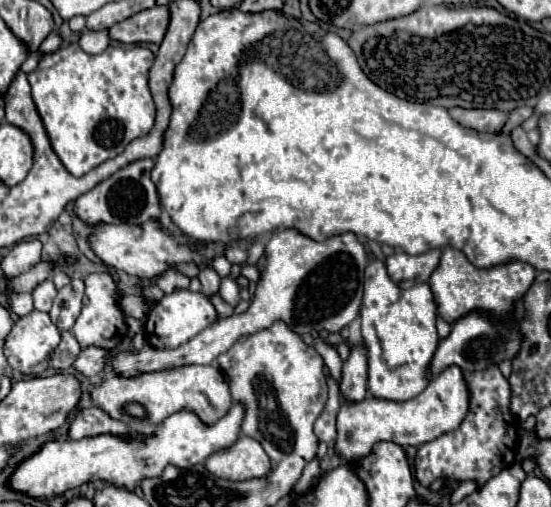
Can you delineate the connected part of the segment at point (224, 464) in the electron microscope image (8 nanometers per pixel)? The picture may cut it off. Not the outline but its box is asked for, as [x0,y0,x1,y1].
[205,434,271,480]

